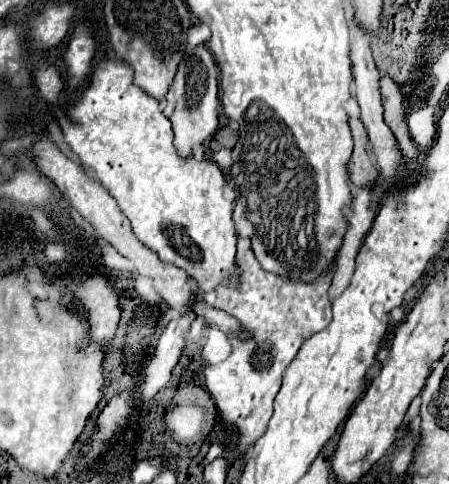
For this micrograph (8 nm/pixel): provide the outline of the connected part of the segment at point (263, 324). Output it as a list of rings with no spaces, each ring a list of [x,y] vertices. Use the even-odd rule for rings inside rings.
[[[238,236],[236,264],[240,286],[230,286],[228,278],[220,282],[216,288],[214,308],[234,316],[240,328],[248,330],[252,338],[248,342],[240,342],[236,334],[228,334],[232,354],[224,362],[204,368],[204,380],[208,382],[206,388],[216,402],[222,422],[238,432],[238,450],[248,452],[250,444],[264,434],[264,428],[272,416],[272,402],[282,384],[282,374],[298,354],[304,338],[324,330],[332,318],[328,288],[336,272],[336,262],[332,262],[328,270],[312,282],[290,280],[288,276],[284,278],[262,270],[252,252],[250,240]]]

